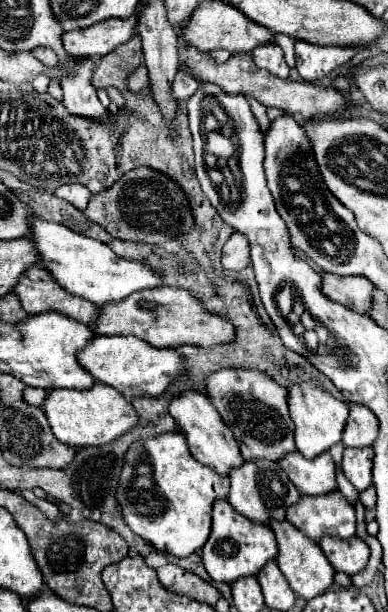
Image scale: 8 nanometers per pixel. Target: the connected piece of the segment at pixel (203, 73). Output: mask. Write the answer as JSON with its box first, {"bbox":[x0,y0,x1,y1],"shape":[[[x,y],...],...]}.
{"bbox":[183,47,347,119],"shape":[[[187,47],[187,57],[185,57],[183,65],[189,71],[189,75],[195,77],[201,83],[215,83],[229,95],[239,93],[239,95],[245,95],[247,99],[257,99],[265,107],[279,107],[283,111],[289,111],[293,115],[301,115],[301,117],[307,117],[307,119],[315,117],[317,113],[329,115],[329,113],[337,111],[339,107],[343,107],[343,101],[347,99],[345,95],[341,95],[339,91],[335,91],[331,87],[313,85],[313,83],[307,83],[307,81],[297,83],[297,81],[291,81],[291,79],[277,79],[273,73],[255,67],[249,53],[233,55],[225,63],[215,63],[209,53],[203,53],[195,47]]]}

